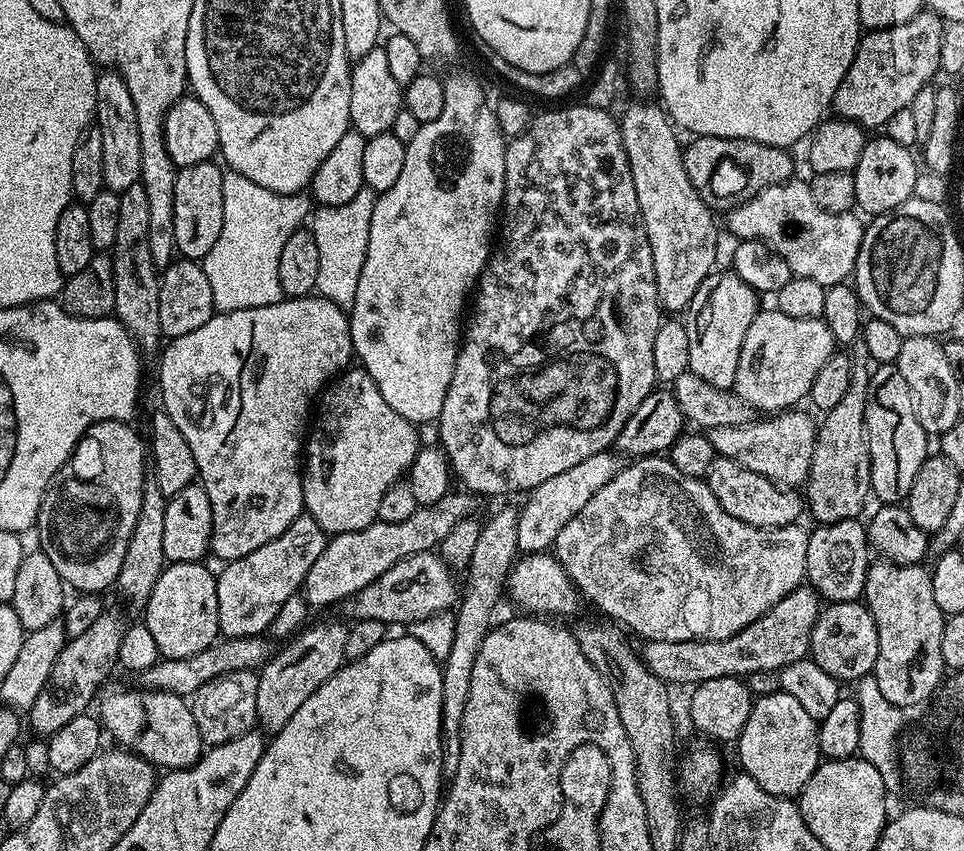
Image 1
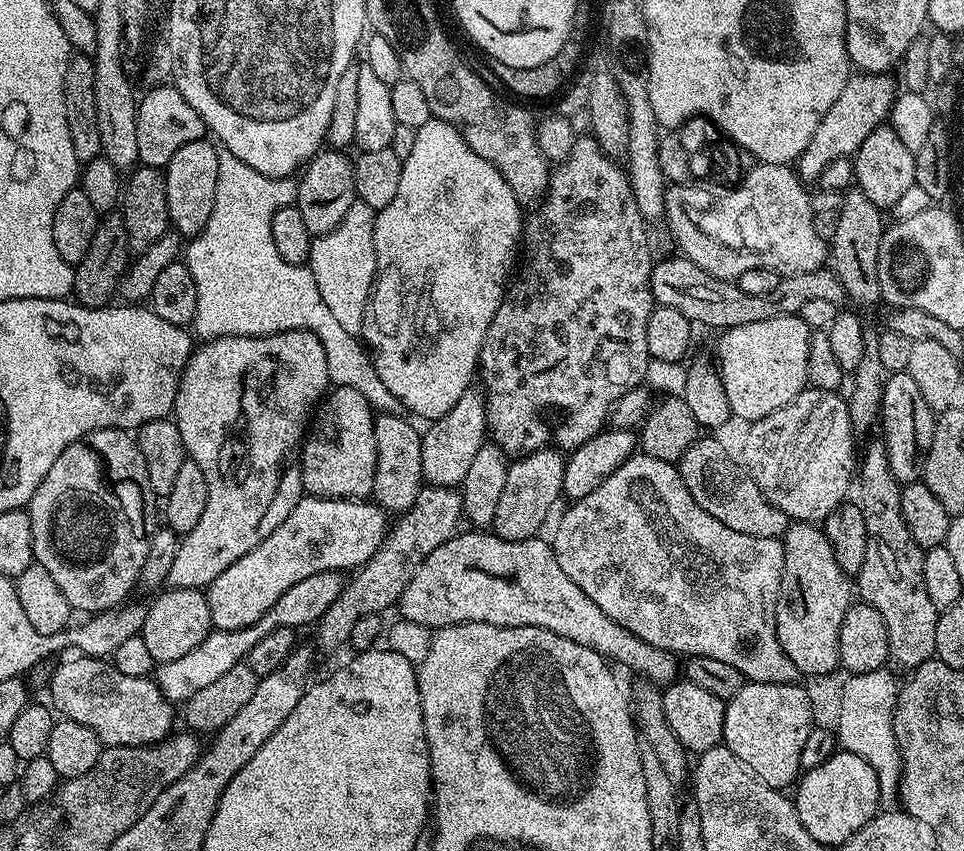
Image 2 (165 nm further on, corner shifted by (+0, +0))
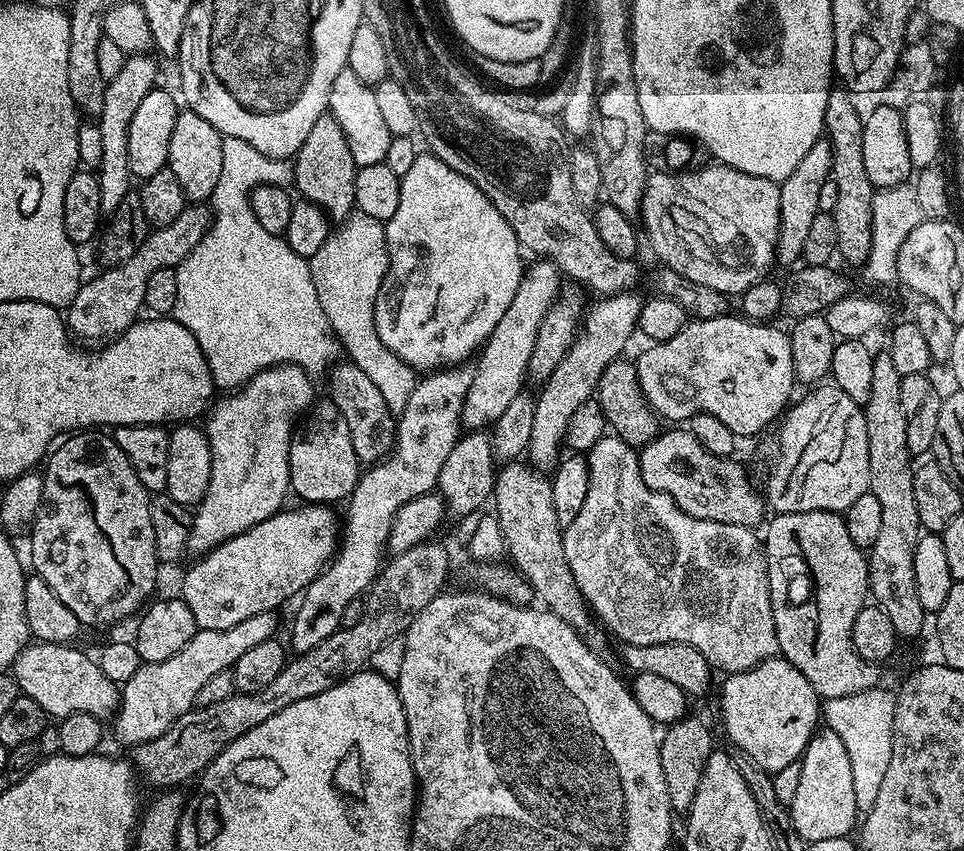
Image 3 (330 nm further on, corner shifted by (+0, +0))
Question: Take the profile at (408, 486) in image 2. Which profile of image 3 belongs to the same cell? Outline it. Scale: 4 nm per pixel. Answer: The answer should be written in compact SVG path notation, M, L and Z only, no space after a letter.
M340 362L327 373L330 402L338 406L342 418L346 418L346 427L354 442L354 454L358 454L361 465L371 466L387 457L396 444L396 421L392 407L382 398L378 386L366 374L350 362Z

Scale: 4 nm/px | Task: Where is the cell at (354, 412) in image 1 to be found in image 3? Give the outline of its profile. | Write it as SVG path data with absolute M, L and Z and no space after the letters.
M331 402L313 403L302 423L293 431L288 461L291 491L310 504L332 506L335 500L347 501L362 475L362 465L358 454L354 454L346 418L342 418L338 406Z

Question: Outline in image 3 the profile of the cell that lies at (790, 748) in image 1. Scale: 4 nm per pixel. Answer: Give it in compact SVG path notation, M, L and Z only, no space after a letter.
M783 658L763 660L758 666L747 668L744 672L731 673L725 680L728 681L720 692L720 716L724 719L724 732L729 742L737 748L735 751L741 756L747 756L769 774L799 760L822 720L822 701L816 695L814 686L810 686L800 671Z

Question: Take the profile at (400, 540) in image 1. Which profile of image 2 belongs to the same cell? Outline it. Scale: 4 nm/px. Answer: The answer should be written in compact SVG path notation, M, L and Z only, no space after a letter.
M338 572L310 574L310 578L302 578L302 582L290 586L290 590L286 590L286 594L282 594L282 598L278 598L278 602L274 602L274 606L270 606L270 610L266 610L266 614L262 614L262 618L258 618L254 626L242 626L242 630L218 628L209 632L208 637L198 642L198 646L194 646L194 650L189 650L183 658L174 658L174 662L166 662L155 669L154 681L160 687L160 693L167 700L185 702L197 694L198 690L221 678L226 670L247 661L250 650L254 650L257 642L261 638L266 638L270 630L301 630L300 628L306 627L307 624L315 625L322 618L322 614L330 610L330 606L344 589L345 583L345 577Z

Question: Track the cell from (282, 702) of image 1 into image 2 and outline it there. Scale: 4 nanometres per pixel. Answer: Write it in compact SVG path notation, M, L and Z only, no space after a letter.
M428 484L418 494L414 506L408 512L399 513L400 520L391 525L388 535L385 536L382 546L376 551L363 566L355 569L353 580L345 583L344 589L338 598L322 614L322 618L315 625L316 636L328 648L336 648L347 641L350 630L354 630L355 623L367 616L380 616L388 607L395 605L400 599L402 590L410 586L410 578L446 542L451 536L456 535L462 524L464 515L464 502L456 488L443 488L437 484Z

